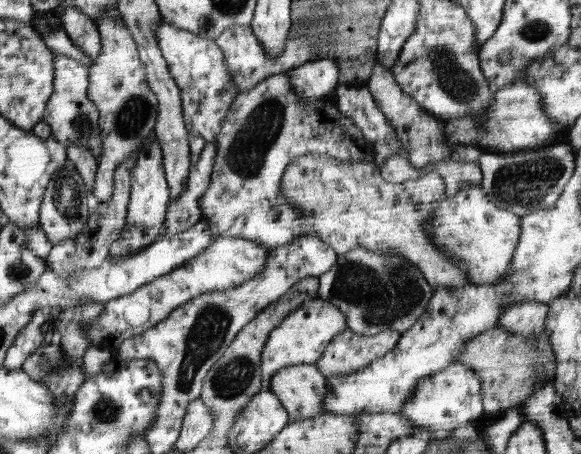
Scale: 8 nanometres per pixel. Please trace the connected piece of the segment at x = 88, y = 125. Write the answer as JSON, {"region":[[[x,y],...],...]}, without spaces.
{"region":[[[54,56],[54,91],[48,101],[44,113],[44,121],[51,127],[51,138],[64,144],[68,149],[70,144],[86,146],[98,161],[102,152],[102,131],[100,128],[100,115],[98,109],[89,97],[89,68],[82,63],[74,61],[72,57]]]}

